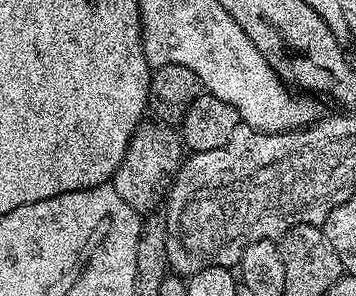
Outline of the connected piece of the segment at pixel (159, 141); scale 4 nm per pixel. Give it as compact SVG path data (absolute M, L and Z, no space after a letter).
M152 120L142 121L126 148L122 164L118 164L110 179L110 185L116 189L118 196L122 196L122 200L126 200L126 204L130 204L130 208L138 212L152 212L161 205L165 197L164 189L169 189L172 179L182 165L182 138L177 131L175 134L172 130L175 129L168 124L157 124Z

